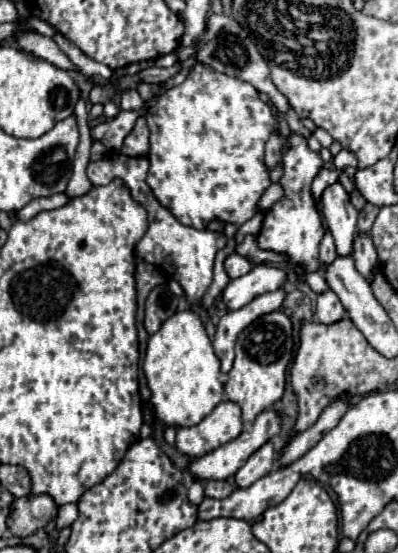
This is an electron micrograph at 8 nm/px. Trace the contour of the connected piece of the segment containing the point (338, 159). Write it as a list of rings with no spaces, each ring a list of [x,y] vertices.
[[[342,150],[338,156],[334,156],[334,166],[338,168],[338,170],[342,170],[342,168],[346,168],[346,166],[358,166],[358,158],[356,158],[356,154],[354,152],[350,152],[350,150]]]

